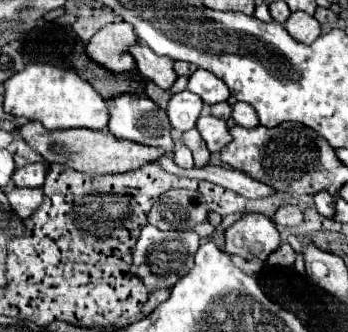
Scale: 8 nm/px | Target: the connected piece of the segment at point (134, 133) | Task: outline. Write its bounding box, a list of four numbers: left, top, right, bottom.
[107,95,193,177]

